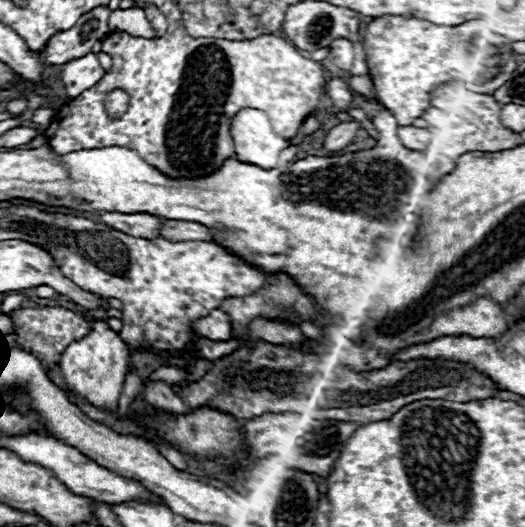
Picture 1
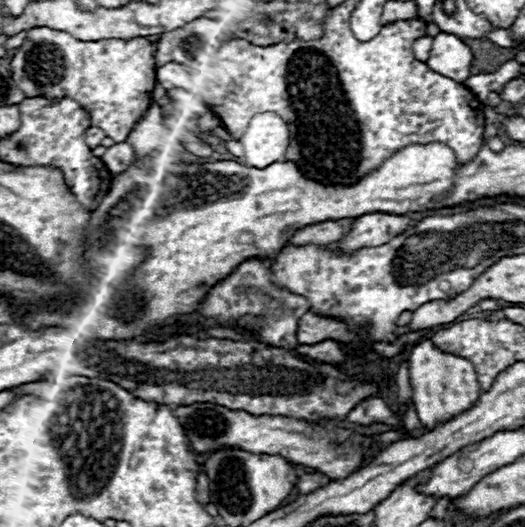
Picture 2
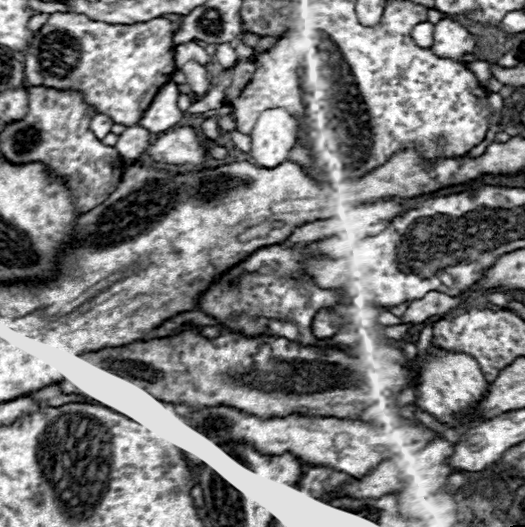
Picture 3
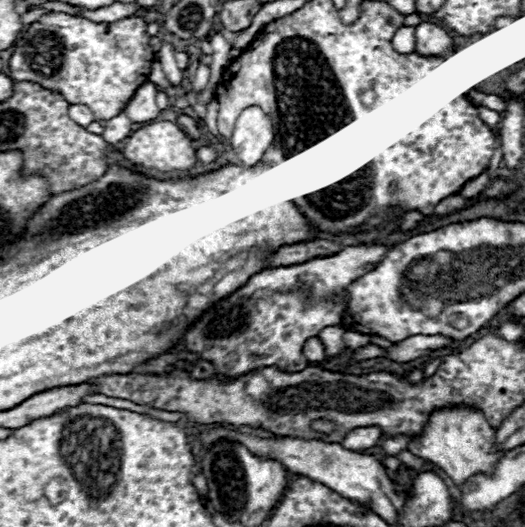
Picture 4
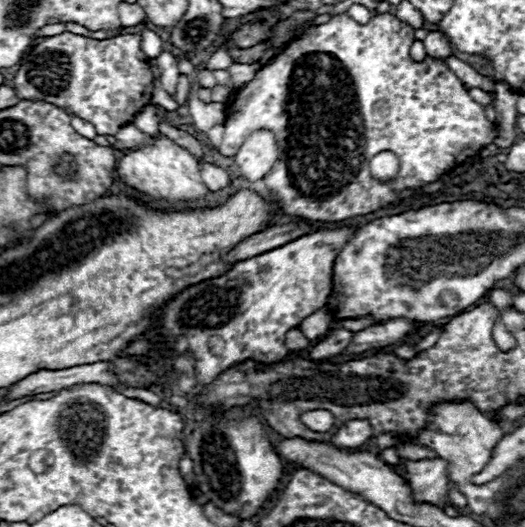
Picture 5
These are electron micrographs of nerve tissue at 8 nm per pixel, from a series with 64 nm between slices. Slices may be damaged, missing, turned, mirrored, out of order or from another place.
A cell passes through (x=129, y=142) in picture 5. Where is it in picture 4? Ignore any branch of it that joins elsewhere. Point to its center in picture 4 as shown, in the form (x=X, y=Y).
(x=119, y=128)

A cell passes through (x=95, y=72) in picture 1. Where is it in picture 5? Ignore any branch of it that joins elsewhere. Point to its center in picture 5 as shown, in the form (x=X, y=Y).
(x=437, y=46)

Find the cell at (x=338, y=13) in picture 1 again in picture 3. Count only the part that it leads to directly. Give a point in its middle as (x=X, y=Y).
(x=219, y=22)

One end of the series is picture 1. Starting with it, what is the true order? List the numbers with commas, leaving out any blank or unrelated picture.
1, 2, 3, 4, 5

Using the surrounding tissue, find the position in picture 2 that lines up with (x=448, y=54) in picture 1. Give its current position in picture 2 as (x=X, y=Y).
(x=82, y=68)

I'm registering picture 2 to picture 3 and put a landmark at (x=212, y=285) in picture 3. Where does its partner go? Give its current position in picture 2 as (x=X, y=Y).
(x=201, y=290)

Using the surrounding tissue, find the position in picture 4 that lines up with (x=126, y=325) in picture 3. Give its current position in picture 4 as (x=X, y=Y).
(x=128, y=352)

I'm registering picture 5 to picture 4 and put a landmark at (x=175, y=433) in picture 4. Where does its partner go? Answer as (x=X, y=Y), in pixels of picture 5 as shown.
(x=164, y=420)

